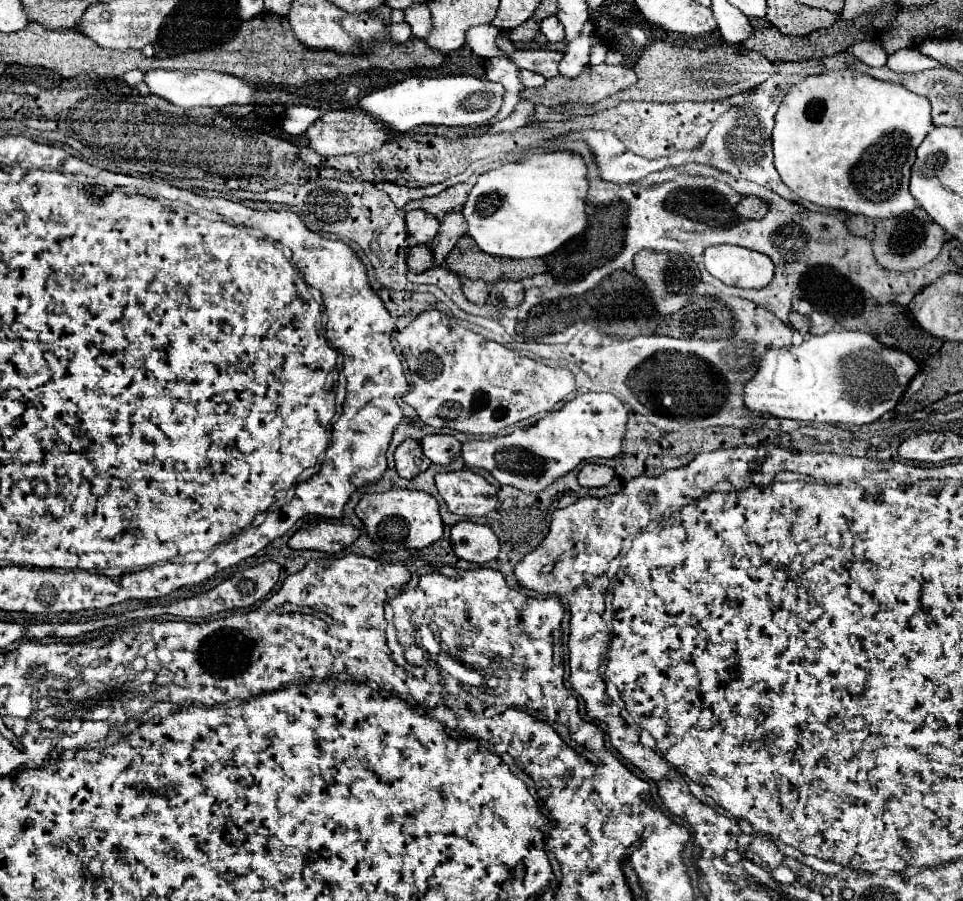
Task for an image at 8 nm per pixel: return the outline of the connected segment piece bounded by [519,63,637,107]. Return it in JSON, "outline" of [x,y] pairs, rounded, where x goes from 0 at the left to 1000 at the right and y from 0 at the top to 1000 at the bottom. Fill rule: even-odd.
{"outline":[[[612,72],[612,79],[605,79],[601,85],[587,85],[587,83],[578,83],[578,85],[572,85],[566,90],[564,97],[558,97],[558,99],[543,99],[539,105],[541,110],[549,110],[553,112],[556,117],[568,117],[568,119],[578,119],[578,117],[585,117],[585,114],[605,114],[605,117],[614,117],[618,112],[624,112],[645,99],[651,99],[653,94],[657,94],[661,90],[657,77],[653,74],[647,74],[647,72]]]}

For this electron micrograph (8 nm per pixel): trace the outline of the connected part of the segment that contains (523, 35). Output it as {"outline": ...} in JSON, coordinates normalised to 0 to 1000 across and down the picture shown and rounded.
{"outline":[[[551,19],[551,23],[545,23],[543,28],[539,28],[539,32],[533,32],[529,37],[529,43],[531,46],[551,46],[558,34],[560,34],[560,23]]]}

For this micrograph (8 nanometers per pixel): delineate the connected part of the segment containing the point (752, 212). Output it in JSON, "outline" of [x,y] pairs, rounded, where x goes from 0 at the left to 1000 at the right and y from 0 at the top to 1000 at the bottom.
{"outline":[[[772,219],[765,230],[763,230],[763,236],[774,241],[774,243],[792,243],[799,234],[799,228],[794,225],[794,221],[790,219]]]}

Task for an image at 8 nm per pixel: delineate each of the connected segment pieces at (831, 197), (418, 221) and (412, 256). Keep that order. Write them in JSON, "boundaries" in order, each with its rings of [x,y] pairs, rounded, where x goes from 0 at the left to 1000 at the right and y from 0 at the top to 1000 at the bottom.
{"boundaries":[[[[888,77],[838,83],[819,99],[805,128],[803,172],[805,188],[813,203],[832,221],[853,230],[894,236],[904,243],[921,243],[950,232],[952,223],[944,214],[944,194],[950,168],[967,145],[967,114],[936,92],[909,88]]],[[[425,234],[421,241],[423,248],[423,259],[433,267],[433,270],[443,270],[452,263],[454,254],[456,254],[456,245],[454,241],[448,241],[448,236],[443,234]]],[[[431,272],[423,281],[423,296],[429,303],[439,303],[450,296],[450,281],[445,272]]]]}

